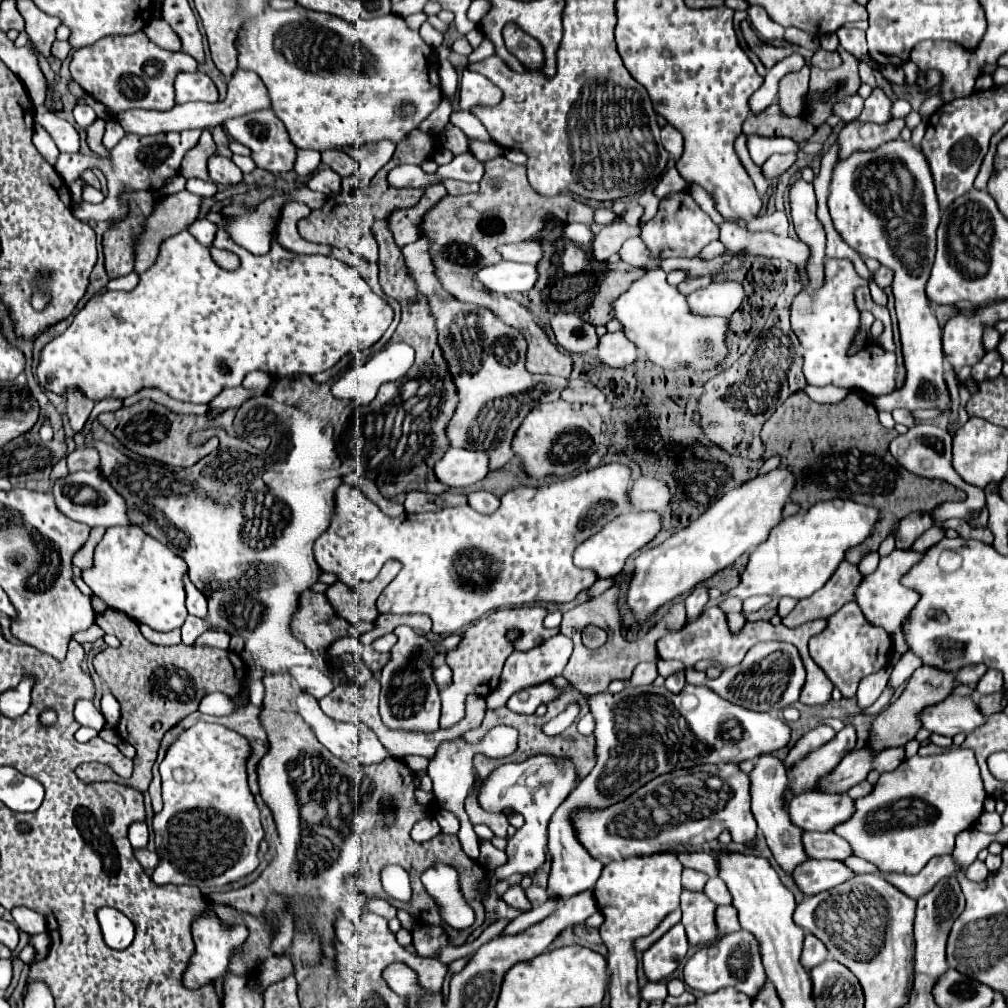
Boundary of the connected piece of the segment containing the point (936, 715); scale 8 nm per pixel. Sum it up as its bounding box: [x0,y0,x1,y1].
[921,695,987,737]

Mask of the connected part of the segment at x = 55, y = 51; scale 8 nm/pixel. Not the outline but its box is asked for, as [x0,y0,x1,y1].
[51,40,72,60]

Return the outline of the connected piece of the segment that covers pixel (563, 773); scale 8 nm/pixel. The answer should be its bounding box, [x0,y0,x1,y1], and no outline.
[475,755,579,879]

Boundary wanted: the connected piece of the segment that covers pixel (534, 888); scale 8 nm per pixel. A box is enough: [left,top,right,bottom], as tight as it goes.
[525,885,547,907]

